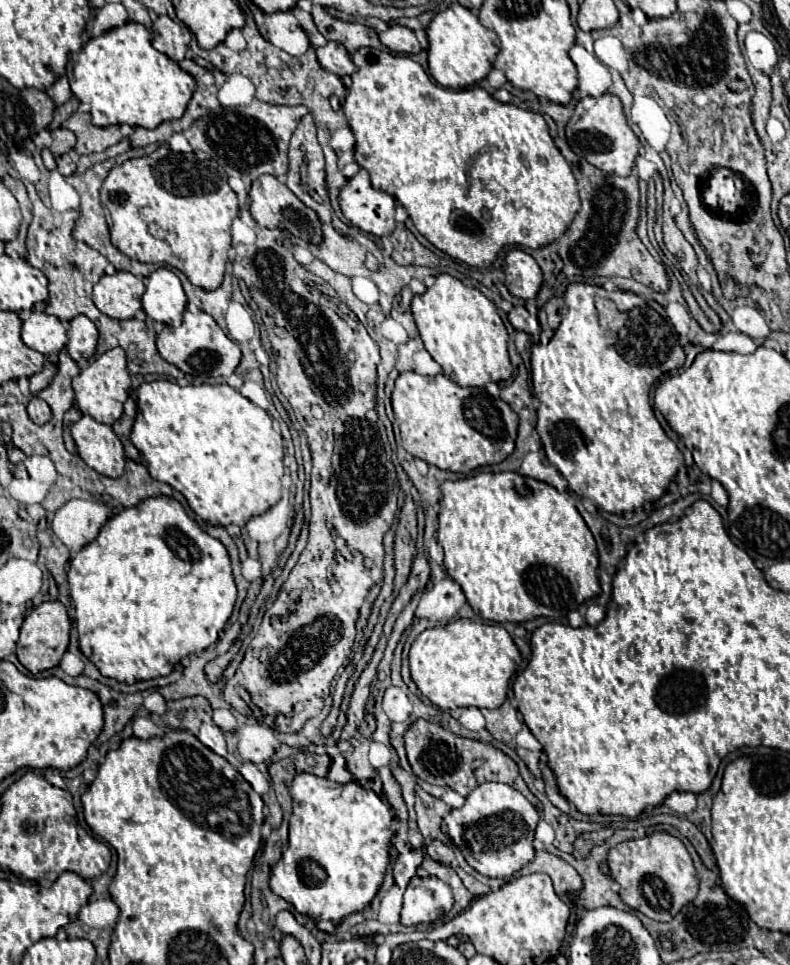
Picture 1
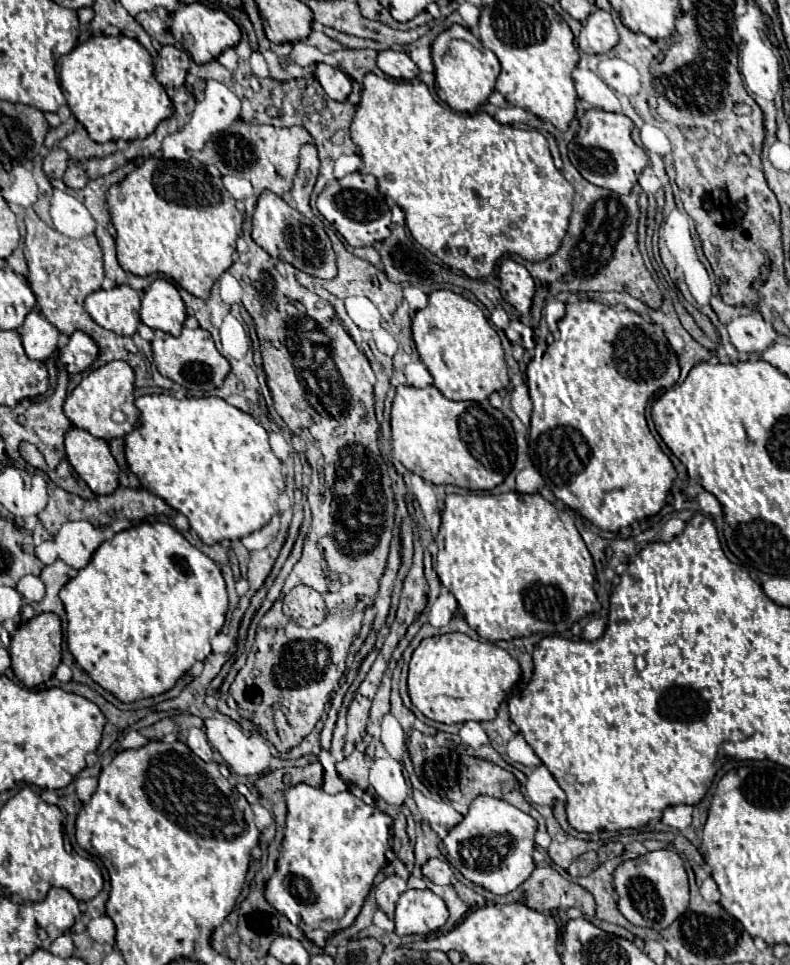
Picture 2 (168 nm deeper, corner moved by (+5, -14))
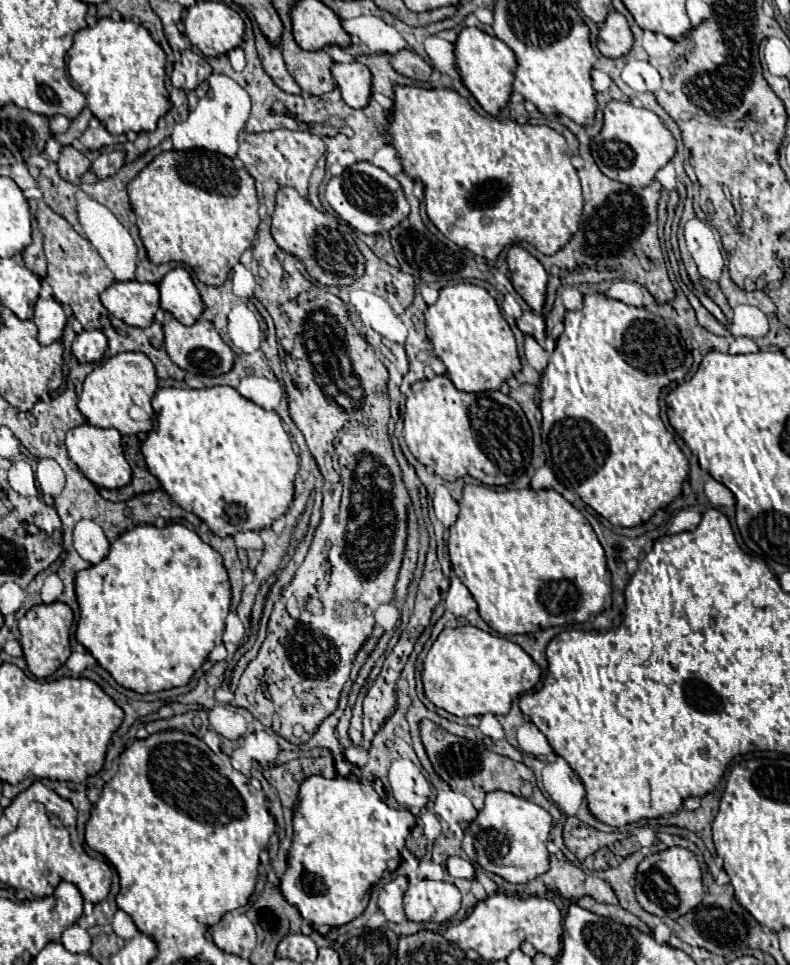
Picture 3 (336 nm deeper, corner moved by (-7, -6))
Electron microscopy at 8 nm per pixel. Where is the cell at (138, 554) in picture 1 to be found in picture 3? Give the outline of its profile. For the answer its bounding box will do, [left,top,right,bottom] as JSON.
[76,523,232,693]

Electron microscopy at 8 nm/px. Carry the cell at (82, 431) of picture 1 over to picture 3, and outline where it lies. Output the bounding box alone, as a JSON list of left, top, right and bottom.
[66,423,132,489]

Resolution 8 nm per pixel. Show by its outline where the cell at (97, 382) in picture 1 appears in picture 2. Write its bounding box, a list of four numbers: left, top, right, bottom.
[64,361,138,441]

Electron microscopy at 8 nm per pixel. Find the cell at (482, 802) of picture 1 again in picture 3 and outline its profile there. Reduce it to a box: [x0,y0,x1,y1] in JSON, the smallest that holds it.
[462,791,552,883]

